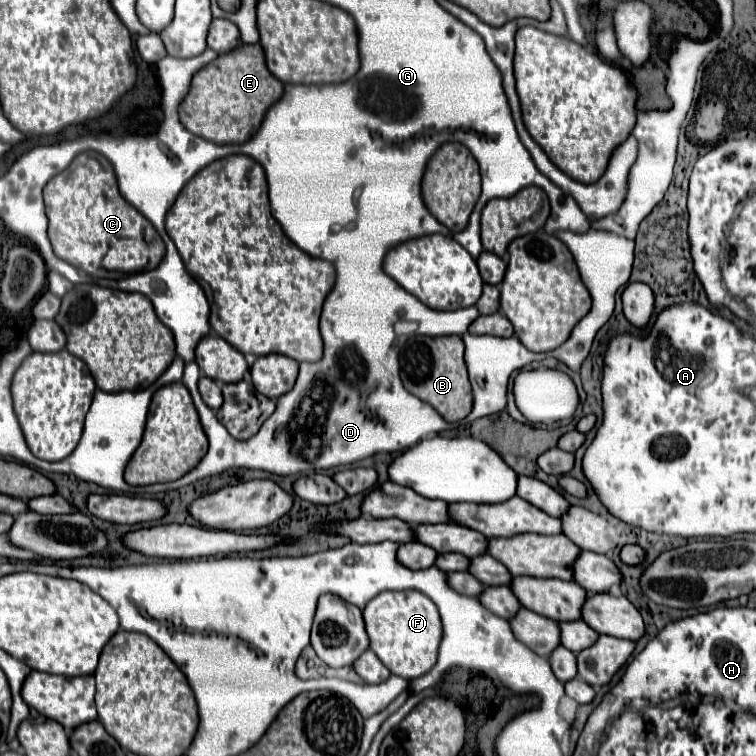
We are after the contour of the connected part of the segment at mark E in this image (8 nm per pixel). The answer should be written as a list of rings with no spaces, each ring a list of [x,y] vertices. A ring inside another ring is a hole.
[[[238,45],[236,49],[218,55],[212,63],[194,73],[190,91],[178,107],[180,121],[194,135],[214,143],[244,143],[260,127],[268,107],[280,99],[284,83],[266,69],[262,47]]]

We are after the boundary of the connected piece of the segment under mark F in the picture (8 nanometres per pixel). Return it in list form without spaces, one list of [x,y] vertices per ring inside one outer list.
[[[382,591],[362,611],[370,649],[390,669],[390,673],[416,679],[432,669],[442,637],[442,623],[436,605],[418,591]]]

